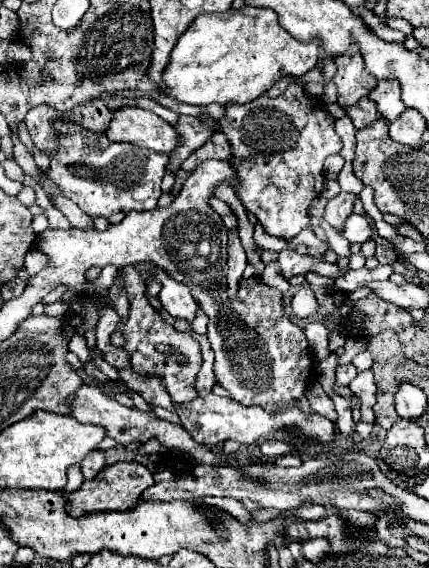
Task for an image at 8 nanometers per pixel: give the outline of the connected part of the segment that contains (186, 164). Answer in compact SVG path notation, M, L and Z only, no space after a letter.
M217 131L217 133L213 133L213 137L211 137L203 147L199 147L195 153L191 153L191 155L183 161L181 169L193 171L199 163L203 163L203 161L207 161L207 159L227 159L227 157L231 157L229 141L225 139L225 133L223 133L223 131Z

